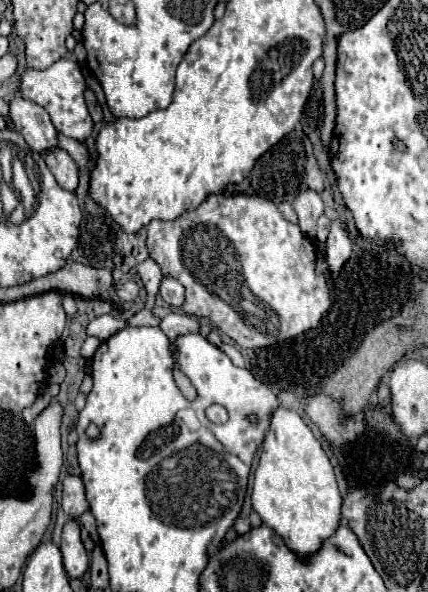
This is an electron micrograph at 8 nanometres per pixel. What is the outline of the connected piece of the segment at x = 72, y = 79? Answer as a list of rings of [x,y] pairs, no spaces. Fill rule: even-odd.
[[[59,59],[49,69],[43,69],[43,71],[27,69],[27,73],[21,75],[21,95],[25,99],[31,99],[31,101],[39,103],[41,107],[45,107],[45,111],[49,113],[57,131],[61,131],[65,137],[71,137],[77,141],[85,141],[93,131],[93,121],[89,117],[83,93],[85,93],[85,79],[79,71],[77,61]]]

